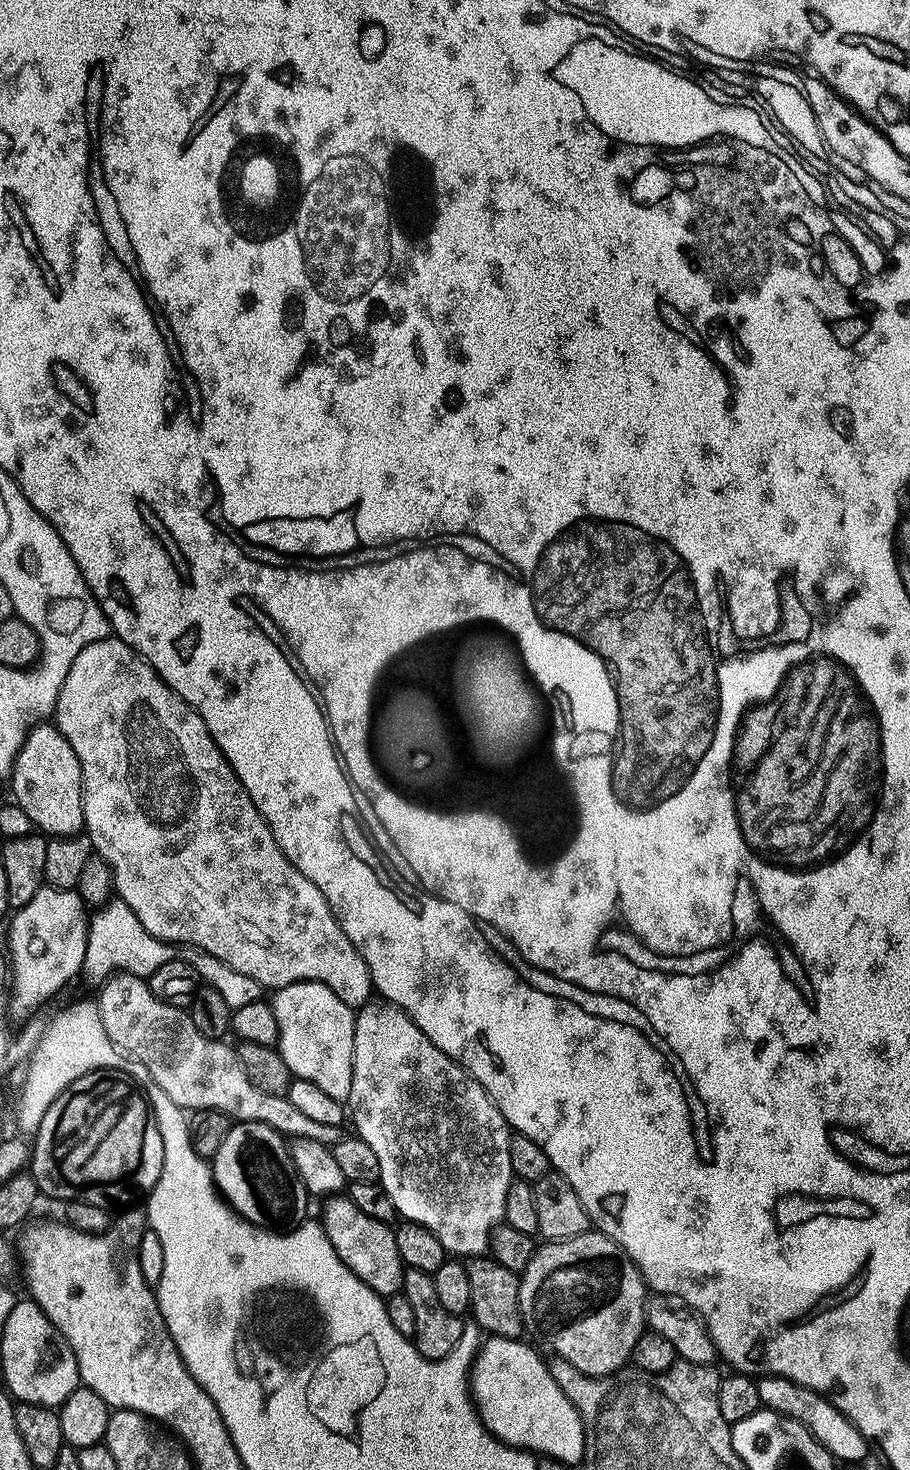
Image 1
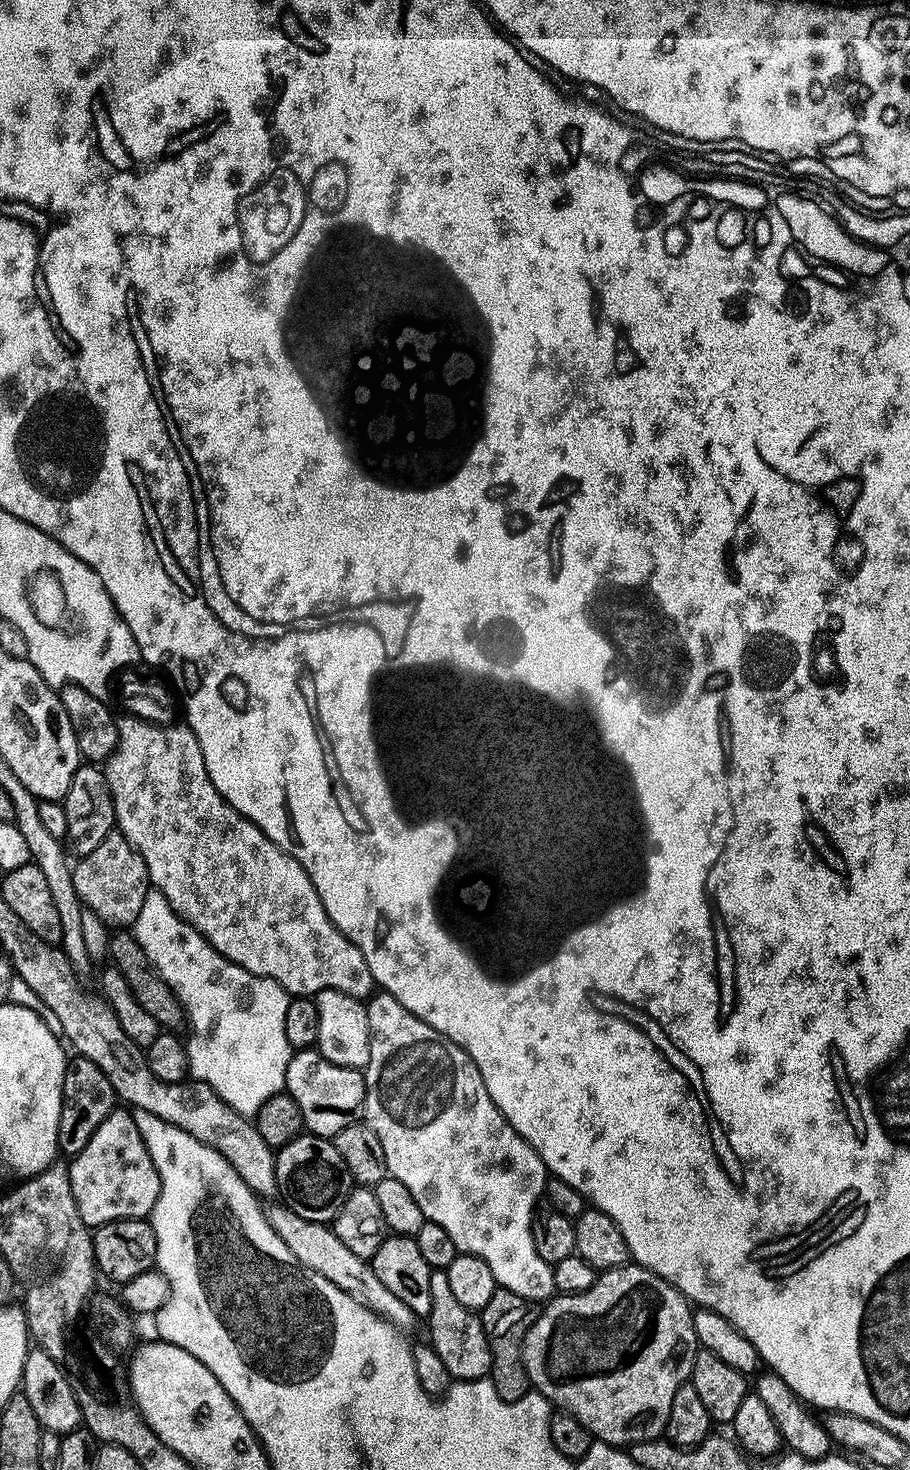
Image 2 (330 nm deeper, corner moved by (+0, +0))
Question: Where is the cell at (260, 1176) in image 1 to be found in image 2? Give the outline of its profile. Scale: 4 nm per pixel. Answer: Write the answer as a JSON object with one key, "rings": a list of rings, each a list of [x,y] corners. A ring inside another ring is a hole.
{"rings":[[[301,1134],[276,1152],[276,1177],[283,1203],[306,1222],[331,1225],[352,1193],[354,1181],[335,1143],[326,1136]]]}

